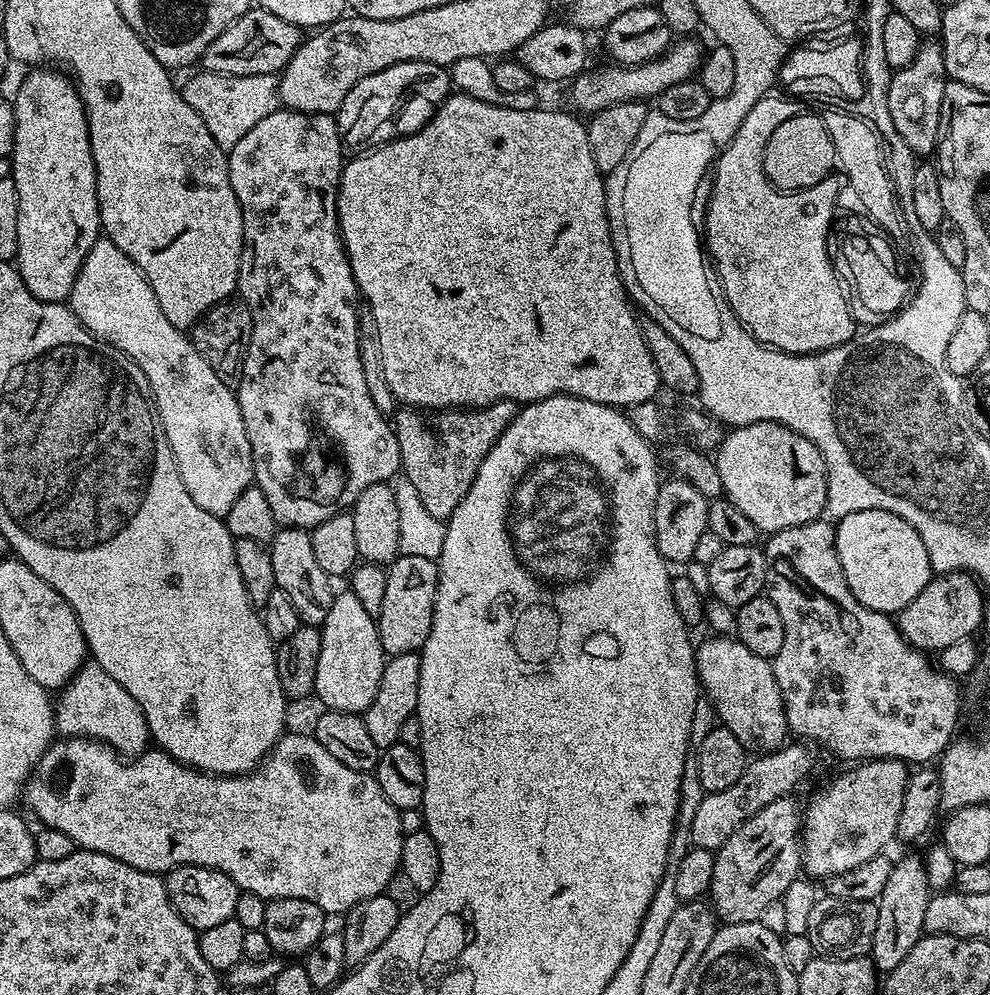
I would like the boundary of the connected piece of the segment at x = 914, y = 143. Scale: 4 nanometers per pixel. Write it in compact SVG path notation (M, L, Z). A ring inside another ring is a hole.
M932 38L921 43L910 66L895 69L888 81L888 109L894 130L902 134L902 142L906 142L918 158L928 158L935 153L936 141L940 138L940 111L945 83L944 49Z

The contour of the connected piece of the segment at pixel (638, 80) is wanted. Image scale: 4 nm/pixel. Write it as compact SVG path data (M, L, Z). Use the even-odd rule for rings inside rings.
M696 38L673 39L663 56L641 64L611 66L612 68L596 68L593 72L591 70L581 72L575 80L571 81L569 87L572 88L568 92L569 98L572 99L573 106L571 105L571 107L577 113L595 114L622 102L630 102L631 100L648 102L660 96L662 90L670 90L670 86L675 86L677 82L693 79L699 73L705 49L700 48L699 42L692 39Z

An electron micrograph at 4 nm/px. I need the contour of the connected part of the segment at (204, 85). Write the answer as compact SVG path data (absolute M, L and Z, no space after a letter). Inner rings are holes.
M197 70L185 84L182 84L186 106L194 109L194 114L206 122L206 130L210 130L214 142L227 153L238 141L266 114L274 114L281 107L280 82L273 74L250 74L249 76L223 76L217 72Z

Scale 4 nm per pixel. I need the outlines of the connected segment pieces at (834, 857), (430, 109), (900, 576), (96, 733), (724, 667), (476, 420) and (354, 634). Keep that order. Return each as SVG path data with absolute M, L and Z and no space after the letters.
M866 760L855 765L852 773L844 772L836 776L821 792L816 792L809 802L808 808L802 812L802 868L812 876L827 878L834 874L842 874L846 870L854 870L854 866L862 866L862 862L870 862L870 858L881 855L888 843L896 840L898 814L902 814L902 798L906 794L906 786L910 768L903 760Z
M419 60L398 62L359 80L334 113L343 151L348 154L370 152L426 126L445 98L453 95L454 80L448 77L448 72L447 67Z
M854 510L850 514L839 517L836 529L836 553L842 566L842 574L858 602L875 612L899 614L932 579L934 573L930 554L926 554L926 546L922 546L922 538L918 538L918 530L910 526L898 514L890 514L888 510Z
M86 662L72 676L72 681L59 689L54 700L56 710L55 731L61 737L83 737L108 744L121 757L135 758L150 748L148 723L134 698L102 670L95 662Z
M713 635L712 640L704 640L695 645L696 653L696 677L700 680L703 695L710 701L712 708L716 711L719 723L738 738L738 742L749 753L767 754L776 751L785 743L790 729L786 722L784 703L778 690L778 682L774 678L774 670L771 663L764 660L751 650L746 650L742 642L731 636Z
M499 400L484 408L471 410L421 410L404 406L395 413L394 427L402 475L414 482L414 490L418 490L422 506L426 506L426 511L434 514L434 518L447 521L454 514L458 502L466 498L478 474L478 466L482 466L486 454L490 454L517 411L516 401Z
M351 590L337 591L332 598L330 614L326 614L320 628L322 650L318 654L315 699L324 703L325 709L333 712L355 712L363 714L378 694L378 682L386 653L382 646L377 617L365 610L362 602L354 598Z

